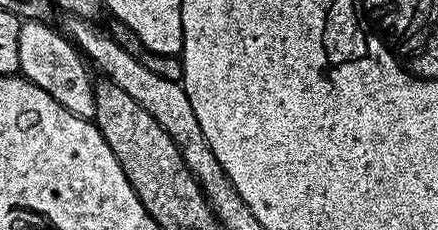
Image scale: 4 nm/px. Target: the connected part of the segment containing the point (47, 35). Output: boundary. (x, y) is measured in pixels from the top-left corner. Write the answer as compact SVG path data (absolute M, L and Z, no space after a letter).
M23 21L18 28L18 68L21 77L44 88L52 100L64 104L70 114L93 119L96 100L94 82L86 71L88 62L65 34L46 22Z

